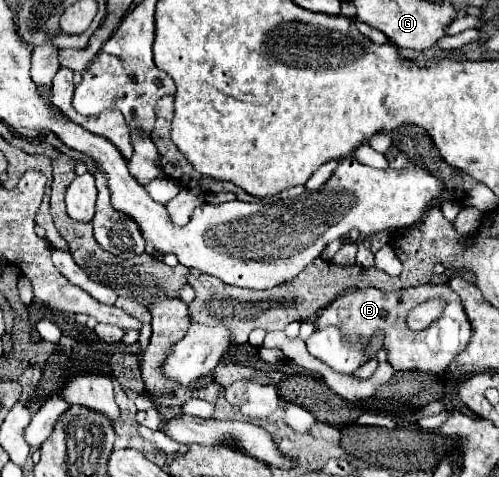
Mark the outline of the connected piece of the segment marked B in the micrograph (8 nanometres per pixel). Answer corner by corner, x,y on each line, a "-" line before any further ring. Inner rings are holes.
418,285
416,289
408,289
408,291
400,291
400,293
384,293
380,289
354,289
354,291
348,291
344,295
340,295
338,299
334,299
334,303
330,303
330,307
326,307
322,311
322,315
316,319
314,323
316,327
328,327
328,325
334,325
342,331
342,335
354,339
354,337
366,337
370,339
374,333
382,331
384,333
383,348
388,353
388,363
394,367
394,371
430,371
430,373
436,373
436,375
444,375
450,361
464,349
464,345
468,343
472,331
470,331
470,321
466,319
466,313
462,309
462,303
460,303
460,297
450,289
450,285
-
430,297
444,297
446,299
446,307
444,307
444,313
438,321
434,321
428,329
424,331
410,331
406,327
406,313
414,307
414,305
420,305
422,301
428,301

